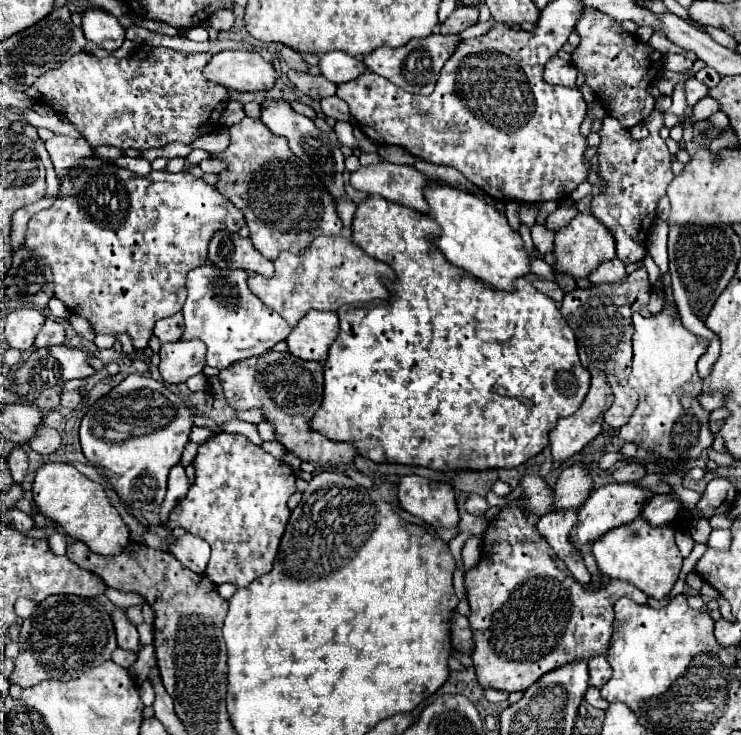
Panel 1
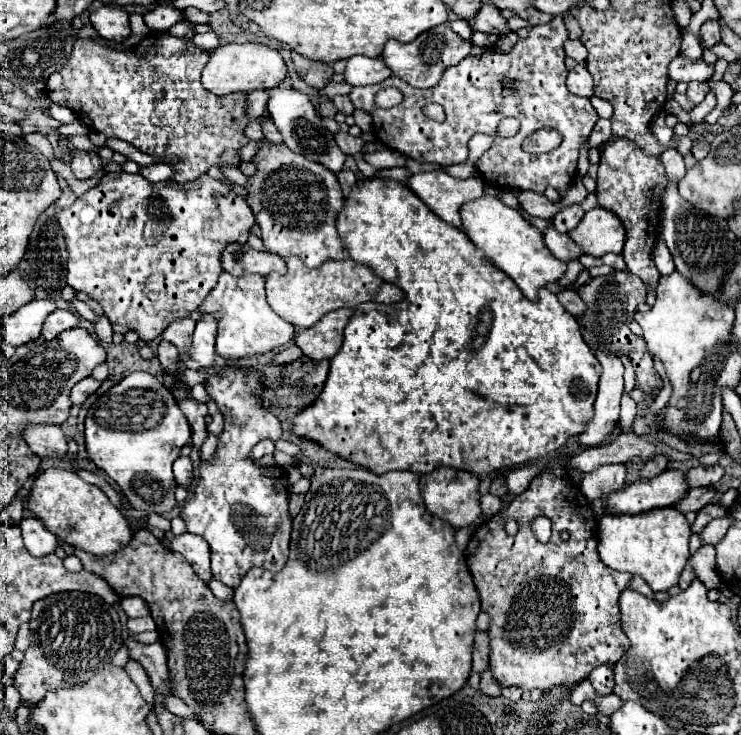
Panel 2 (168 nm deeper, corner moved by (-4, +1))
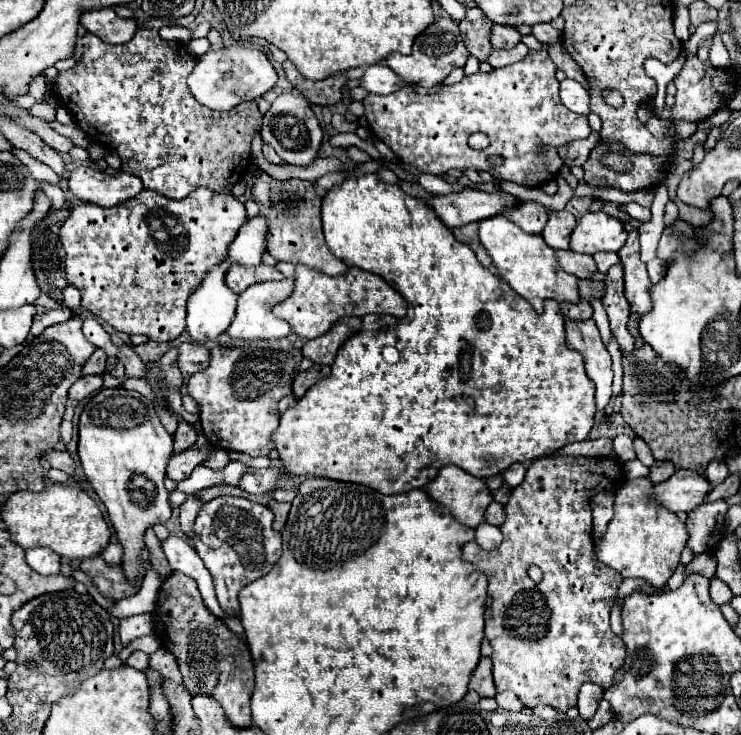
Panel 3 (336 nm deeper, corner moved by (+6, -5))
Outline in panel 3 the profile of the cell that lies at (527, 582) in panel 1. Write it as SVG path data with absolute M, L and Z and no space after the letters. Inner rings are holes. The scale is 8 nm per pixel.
M538 458L528 468L524 482L512 490L504 506L506 520L500 526L504 534L502 544L490 552L480 548L474 540L462 546L464 562L472 562L476 570L488 578L486 638L492 644L490 658L494 664L492 676L496 690L512 690L526 708L548 704L556 712L566 712L576 706L576 698L584 682L608 688L612 686L618 668L624 664L624 642L610 628L612 598L618 592L622 576L594 558L592 508L588 502L588 488L600 486L616 490L622 480L622 466L608 458ZM530 564L536 564L544 572L542 582L536 584L528 578L526 568Z

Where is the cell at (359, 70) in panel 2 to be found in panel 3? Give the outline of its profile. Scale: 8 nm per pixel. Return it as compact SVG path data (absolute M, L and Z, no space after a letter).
M386 64L368 66L360 78L360 86L370 94L392 94L402 84L404 82Z

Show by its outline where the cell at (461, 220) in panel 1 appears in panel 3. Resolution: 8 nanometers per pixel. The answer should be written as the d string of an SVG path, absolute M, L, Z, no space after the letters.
M504 216L484 218L478 222L478 238L480 244L486 248L488 256L492 258L492 266L498 274L510 284L510 288L520 294L536 312L542 312L544 298L552 298L556 302L578 302L578 278L564 272L554 256L554 248L550 248L542 236L526 234L514 222L506 220Z

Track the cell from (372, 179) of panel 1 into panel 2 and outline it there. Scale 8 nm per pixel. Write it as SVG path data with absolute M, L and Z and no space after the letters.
M420 172L408 178L408 188L444 222L460 228L462 204L476 200L484 194L482 178L454 178L446 172Z

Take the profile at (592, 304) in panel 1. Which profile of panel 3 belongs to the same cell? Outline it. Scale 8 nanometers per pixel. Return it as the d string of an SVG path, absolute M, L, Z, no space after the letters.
M620 264L612 266L606 272L606 280L604 280L604 296L602 296L602 304L608 312L608 320L610 320L610 330L622 350L622 354L630 354L634 350L634 338L630 336L626 322L630 316L630 304L624 296L624 270Z

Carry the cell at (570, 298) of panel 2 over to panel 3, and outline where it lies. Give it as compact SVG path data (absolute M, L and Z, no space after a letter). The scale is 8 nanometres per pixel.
M592 318L564 320L566 342L570 348L584 354L586 374L596 384L596 410L604 410L612 398L612 360L604 348L598 328Z

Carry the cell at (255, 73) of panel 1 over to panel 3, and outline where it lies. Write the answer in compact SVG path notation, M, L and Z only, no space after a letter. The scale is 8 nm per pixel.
M230 46L222 50L210 50L204 56L198 58L196 68L192 70L188 78L188 88L196 96L196 100L212 110L232 110L240 102L256 100L270 88L274 88L278 76L272 68L270 60L264 52L256 48L244 48L244 46Z

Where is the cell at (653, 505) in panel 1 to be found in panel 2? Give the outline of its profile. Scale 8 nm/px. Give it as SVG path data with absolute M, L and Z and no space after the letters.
M692 488L690 492L688 492L688 496L682 500L682 502L678 502L676 504L676 508L680 510L680 512L690 512L690 510L694 510L694 512L698 512L700 508L704 508L706 504L710 504L714 498L716 498L716 490L712 490L712 488Z

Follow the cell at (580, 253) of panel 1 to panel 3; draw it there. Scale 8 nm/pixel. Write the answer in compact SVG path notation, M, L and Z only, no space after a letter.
M588 212L578 220L570 236L570 250L582 254L596 254L600 250L618 252L624 242L626 230L618 218L606 212Z

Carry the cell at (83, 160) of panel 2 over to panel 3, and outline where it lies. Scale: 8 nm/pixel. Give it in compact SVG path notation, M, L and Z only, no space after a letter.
M80 166L68 176L70 192L84 200L94 202L98 206L114 206L116 202L124 202L124 198L132 198L142 190L140 178L118 172L114 176L98 170L94 166Z

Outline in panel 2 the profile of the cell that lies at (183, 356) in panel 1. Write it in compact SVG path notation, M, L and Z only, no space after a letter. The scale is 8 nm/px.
M202 314L196 320L196 330L192 336L190 358L196 360L202 368L210 368L214 364L214 344L216 344L218 318L212 314Z

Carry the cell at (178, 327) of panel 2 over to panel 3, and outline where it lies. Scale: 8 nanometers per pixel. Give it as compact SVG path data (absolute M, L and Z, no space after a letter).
M194 342L178 344L178 362L176 362L176 366L180 368L182 374L192 376L198 370L204 370L208 366L208 358L210 358L210 350L206 350L200 344L194 344Z

